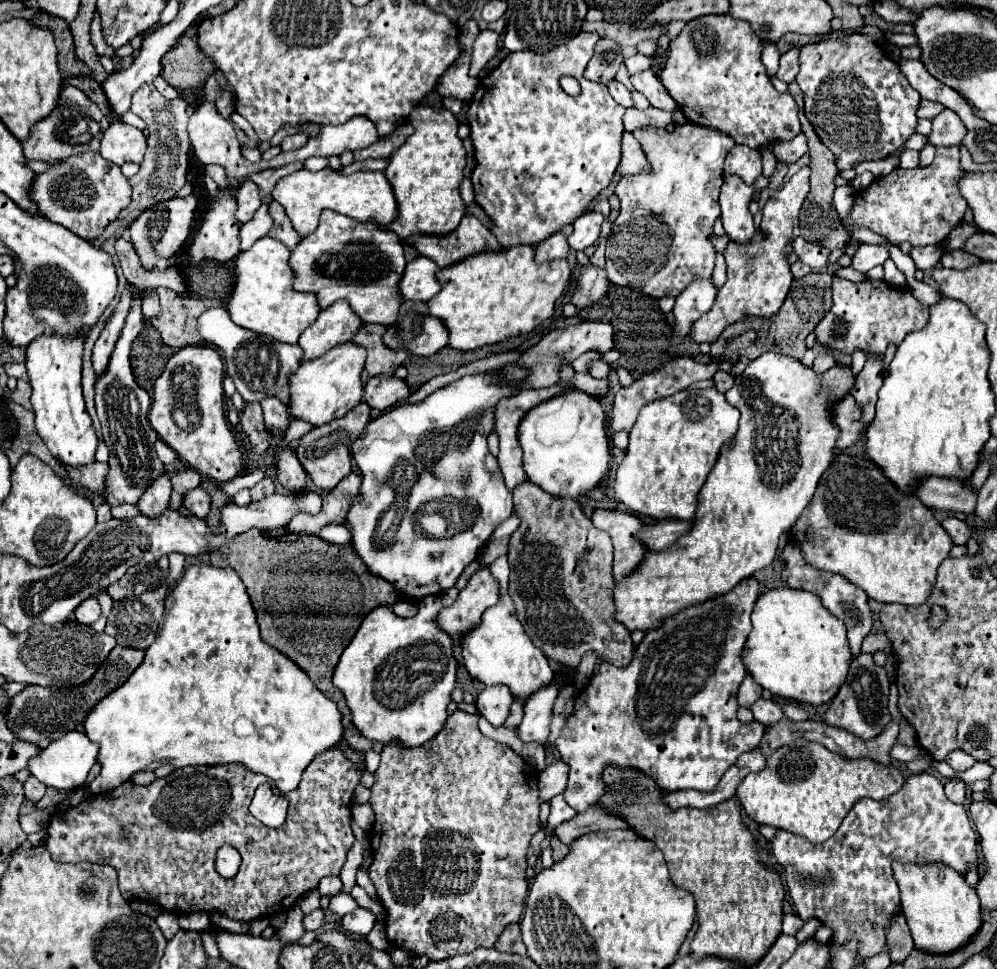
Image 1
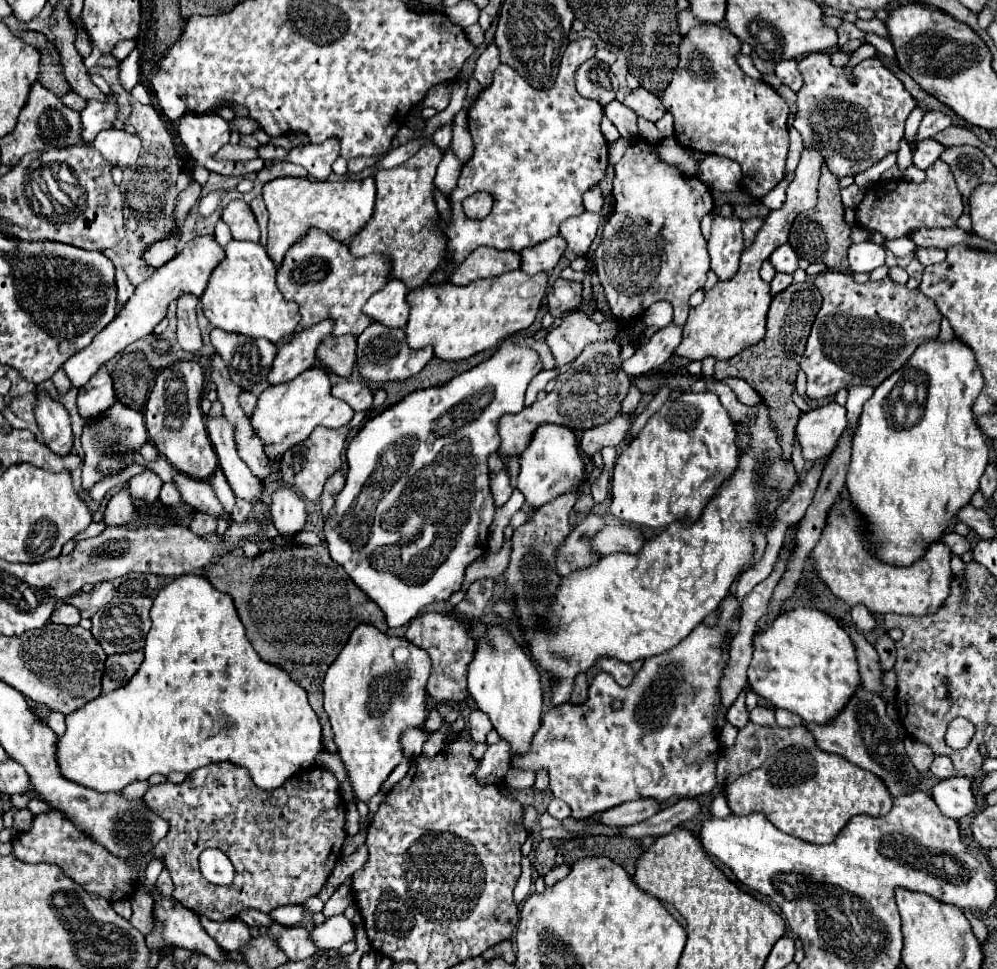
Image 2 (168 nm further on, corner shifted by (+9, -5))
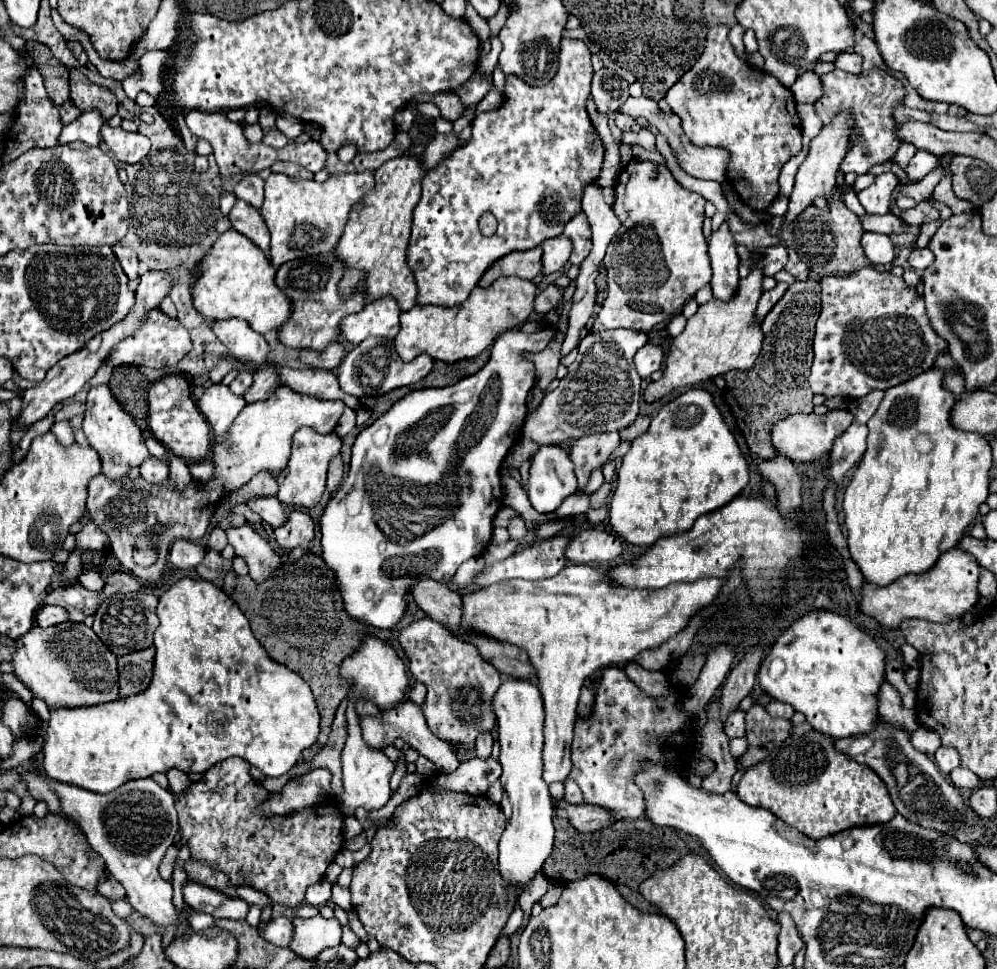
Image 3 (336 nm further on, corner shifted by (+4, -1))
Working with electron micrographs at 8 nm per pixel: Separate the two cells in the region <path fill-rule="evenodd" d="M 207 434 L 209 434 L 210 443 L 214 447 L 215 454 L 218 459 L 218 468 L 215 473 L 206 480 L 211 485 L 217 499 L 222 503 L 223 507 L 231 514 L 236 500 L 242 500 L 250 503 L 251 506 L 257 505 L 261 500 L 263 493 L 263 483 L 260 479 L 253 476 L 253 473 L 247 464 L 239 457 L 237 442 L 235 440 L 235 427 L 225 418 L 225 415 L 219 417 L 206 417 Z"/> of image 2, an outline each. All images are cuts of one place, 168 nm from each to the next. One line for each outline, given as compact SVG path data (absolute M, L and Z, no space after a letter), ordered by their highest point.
M206 417L207 434L214 447L218 459L218 468L222 469L226 480L229 482L234 498L257 505L263 493L263 483L253 476L247 464L239 457L237 442L235 440L235 427L225 418Z
M215 469L215 473L206 480L206 483L211 485L219 502L221 502L226 511L231 514L231 510L233 510L233 506L235 506L236 503L236 498L232 495L233 491L230 489L229 482L226 480L222 469Z

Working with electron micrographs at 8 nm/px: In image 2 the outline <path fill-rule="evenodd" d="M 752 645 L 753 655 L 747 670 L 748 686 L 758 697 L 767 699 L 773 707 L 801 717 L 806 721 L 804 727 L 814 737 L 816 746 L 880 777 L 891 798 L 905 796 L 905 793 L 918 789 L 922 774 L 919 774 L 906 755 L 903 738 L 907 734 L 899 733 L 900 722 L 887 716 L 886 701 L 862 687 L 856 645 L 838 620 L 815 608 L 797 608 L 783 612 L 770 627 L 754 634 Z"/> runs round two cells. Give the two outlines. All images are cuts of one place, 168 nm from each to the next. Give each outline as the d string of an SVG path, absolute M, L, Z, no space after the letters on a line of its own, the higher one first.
M797 608L783 612L770 627L754 634L753 655L747 670L748 686L767 699L773 707L797 714L806 723L825 725L848 706L857 688L862 686L856 645L838 620L813 608Z
M860 686L849 700L848 706L845 706L831 723L825 725L807 723L804 727L814 737L816 746L821 750L843 757L849 764L874 773L874 776L881 778L891 798L898 798L917 790L922 774L919 774L906 755L903 740L907 736L906 732L899 733L900 722L890 719L885 707L886 701L883 701L880 695Z

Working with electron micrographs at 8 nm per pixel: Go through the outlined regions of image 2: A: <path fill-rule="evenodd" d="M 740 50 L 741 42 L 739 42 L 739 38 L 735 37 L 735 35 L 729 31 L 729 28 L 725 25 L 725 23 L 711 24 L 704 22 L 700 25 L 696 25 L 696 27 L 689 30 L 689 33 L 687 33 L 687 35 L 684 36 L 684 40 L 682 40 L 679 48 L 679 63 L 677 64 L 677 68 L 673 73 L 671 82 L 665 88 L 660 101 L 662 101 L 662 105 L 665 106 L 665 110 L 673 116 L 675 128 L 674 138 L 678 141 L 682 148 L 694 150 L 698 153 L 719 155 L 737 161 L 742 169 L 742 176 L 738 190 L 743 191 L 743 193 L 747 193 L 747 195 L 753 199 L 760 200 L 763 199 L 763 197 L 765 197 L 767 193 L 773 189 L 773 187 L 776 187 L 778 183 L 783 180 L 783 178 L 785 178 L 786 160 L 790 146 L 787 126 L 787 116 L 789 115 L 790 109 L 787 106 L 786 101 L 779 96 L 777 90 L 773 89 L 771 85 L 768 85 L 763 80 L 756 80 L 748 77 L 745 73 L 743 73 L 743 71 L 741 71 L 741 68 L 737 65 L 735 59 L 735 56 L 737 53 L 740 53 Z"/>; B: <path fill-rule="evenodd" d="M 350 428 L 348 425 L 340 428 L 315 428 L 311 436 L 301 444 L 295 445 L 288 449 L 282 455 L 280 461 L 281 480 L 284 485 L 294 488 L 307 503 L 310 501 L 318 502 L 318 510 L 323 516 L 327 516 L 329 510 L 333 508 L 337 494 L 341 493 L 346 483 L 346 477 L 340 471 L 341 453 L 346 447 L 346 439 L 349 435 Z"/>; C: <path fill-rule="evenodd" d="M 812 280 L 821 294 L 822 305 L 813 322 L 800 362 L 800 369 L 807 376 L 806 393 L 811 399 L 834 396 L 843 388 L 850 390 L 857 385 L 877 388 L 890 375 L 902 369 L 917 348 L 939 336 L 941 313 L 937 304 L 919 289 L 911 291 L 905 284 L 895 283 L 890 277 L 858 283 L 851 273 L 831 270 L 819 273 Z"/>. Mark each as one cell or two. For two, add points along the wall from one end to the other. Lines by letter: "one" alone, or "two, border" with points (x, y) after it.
A: one
B: two, border (339, 471), (336, 470), (326, 479), (318, 501)
C: one

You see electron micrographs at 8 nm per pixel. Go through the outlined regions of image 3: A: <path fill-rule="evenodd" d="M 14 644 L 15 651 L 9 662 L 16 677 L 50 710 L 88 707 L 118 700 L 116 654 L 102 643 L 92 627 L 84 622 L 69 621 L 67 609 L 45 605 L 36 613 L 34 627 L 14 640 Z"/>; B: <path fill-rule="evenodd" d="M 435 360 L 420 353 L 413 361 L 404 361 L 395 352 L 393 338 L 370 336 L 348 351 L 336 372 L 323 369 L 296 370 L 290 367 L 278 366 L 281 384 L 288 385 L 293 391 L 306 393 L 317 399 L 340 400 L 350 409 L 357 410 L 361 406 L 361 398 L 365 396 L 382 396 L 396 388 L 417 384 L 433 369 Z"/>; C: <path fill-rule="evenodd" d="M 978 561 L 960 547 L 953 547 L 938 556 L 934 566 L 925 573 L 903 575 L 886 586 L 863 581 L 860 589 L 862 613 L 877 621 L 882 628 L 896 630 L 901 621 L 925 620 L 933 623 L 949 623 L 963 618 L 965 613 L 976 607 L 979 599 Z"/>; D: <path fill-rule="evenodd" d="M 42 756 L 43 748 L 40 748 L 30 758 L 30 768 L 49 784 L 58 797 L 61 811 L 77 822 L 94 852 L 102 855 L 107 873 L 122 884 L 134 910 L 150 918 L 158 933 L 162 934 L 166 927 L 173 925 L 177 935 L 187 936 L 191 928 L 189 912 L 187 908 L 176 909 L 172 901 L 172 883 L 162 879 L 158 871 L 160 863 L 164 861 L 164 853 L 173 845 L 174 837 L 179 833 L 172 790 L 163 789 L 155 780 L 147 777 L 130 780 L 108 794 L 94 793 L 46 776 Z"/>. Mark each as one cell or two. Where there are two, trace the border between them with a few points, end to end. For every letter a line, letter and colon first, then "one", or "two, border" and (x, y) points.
A: two, border (68, 620), (48, 627), (34, 624)
B: two, border (336, 372), (339, 386), (345, 392), (360, 398)
C: one
D: one

